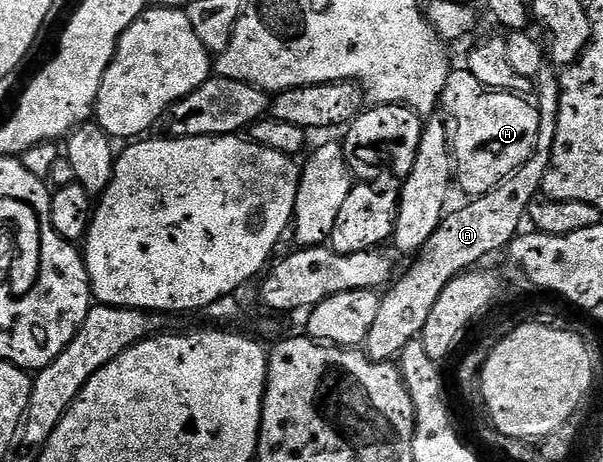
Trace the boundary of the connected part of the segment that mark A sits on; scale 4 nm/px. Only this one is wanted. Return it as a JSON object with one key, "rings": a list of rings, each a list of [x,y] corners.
{"rings":[[[545,64],[537,79],[537,105],[539,127],[535,151],[497,188],[489,193],[474,197],[471,202],[444,215],[436,232],[416,255],[409,270],[388,287],[380,297],[377,317],[369,330],[363,348],[374,362],[388,362],[398,357],[405,344],[414,341],[424,330],[425,321],[433,310],[433,305],[452,279],[476,267],[485,256],[504,251],[524,225],[528,206],[542,189],[545,168],[553,152],[553,140],[557,136],[557,116],[559,115],[559,74],[556,67]]]}

